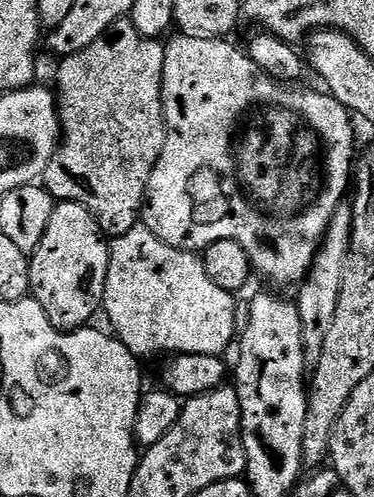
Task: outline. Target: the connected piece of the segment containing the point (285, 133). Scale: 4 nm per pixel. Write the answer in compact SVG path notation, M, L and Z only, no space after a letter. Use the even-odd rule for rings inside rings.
M230 40L181 41L166 46L164 105L169 119L166 150L160 156L146 189L148 214L150 210L155 222L152 229L161 242L167 242L177 250L191 252L205 251L207 246L220 240L236 240L250 254L251 267L259 275L266 270L262 278L274 284L278 274L270 274L270 270L274 270L274 258L270 258L270 250L262 246L262 230L242 230L242 190L250 190L250 194L262 194L262 198L266 198L274 210L294 210L294 206L302 206L302 202L314 194L314 182L318 182L318 170L314 170L314 138L306 134L303 122L310 116L310 122L320 132L324 132L332 152L328 188L318 206L308 216L288 224L288 274L282 274L278 286L290 288L295 282L301 283L309 275L317 247L326 237L331 220L343 207L342 200L352 180L354 166L356 170L358 155L353 117L327 91L310 88L298 83L298 80L279 80L265 73L245 49L237 50ZM286 104L292 108L302 108L304 115L286 114L286 110L282 110ZM178 118L190 122L190 126L182 126ZM210 121L219 121L218 126L202 126L202 122Z

